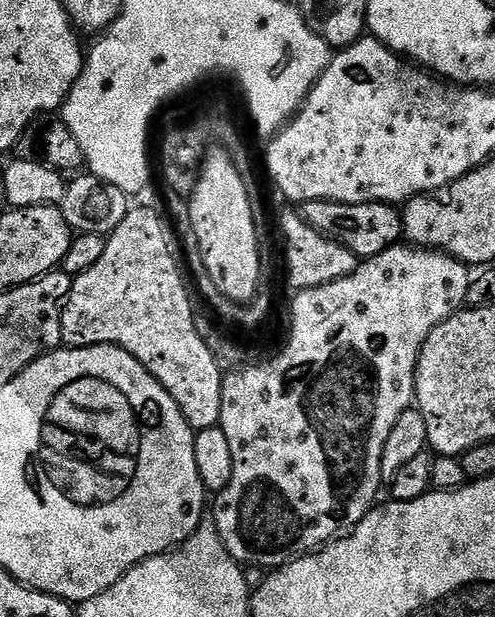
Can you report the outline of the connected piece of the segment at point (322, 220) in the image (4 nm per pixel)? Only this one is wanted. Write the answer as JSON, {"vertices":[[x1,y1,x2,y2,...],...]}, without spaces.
{"vertices":[[311,200,300,203,299,213,330,242,340,242,359,260,379,256,387,248,402,241,401,210,387,202,368,202,367,204,343,204,327,200]]}

